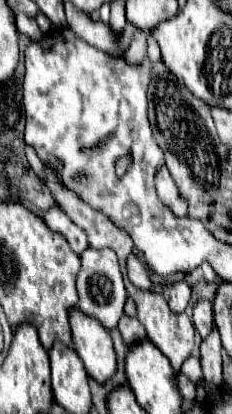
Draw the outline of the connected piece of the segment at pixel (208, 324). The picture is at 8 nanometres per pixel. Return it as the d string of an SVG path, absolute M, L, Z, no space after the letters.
M200 300L196 306L194 306L194 316L192 316L192 322L194 322L194 328L196 332L206 338L212 330L212 324L214 324L214 316L212 316L212 304L208 300Z

